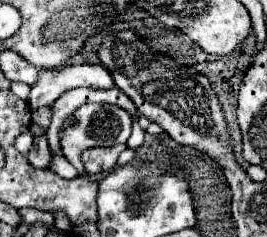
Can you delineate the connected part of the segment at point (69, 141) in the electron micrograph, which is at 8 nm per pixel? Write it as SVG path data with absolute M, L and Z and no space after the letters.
M88 103L74 111L72 123L60 135L60 145L62 145L64 157L70 161L80 175L83 175L85 168L80 161L82 151L86 151L90 147L114 147L118 143L126 143L130 133L132 133L132 117L128 111L124 111L122 107L116 107L116 105Z

